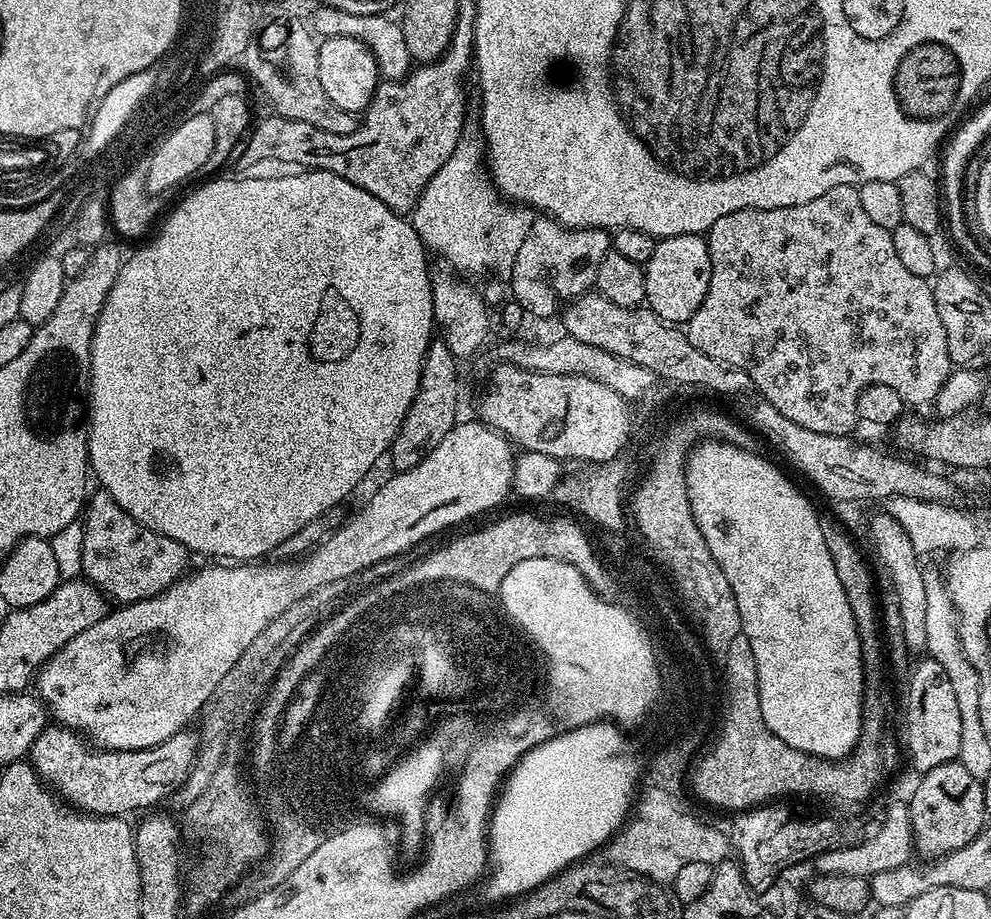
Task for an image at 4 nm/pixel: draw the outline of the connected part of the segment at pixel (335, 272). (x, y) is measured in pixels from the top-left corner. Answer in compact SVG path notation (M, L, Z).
M300 170L300 171L297 171L297 173L298 173L298 174L297 174L297 176L276 176L276 177L274 177L274 176L260 176L260 177L256 177L256 176L244 176L244 177L242 177L242 178L241 178L241 180L208 180L208 181L206 181L206 182L205 182L205 184L204 184L204 185L202 185L202 186L201 186L201 188L196 188L196 189L194 189L194 190L193 190L193 192L192 192L192 193L190 193L190 194L189 194L189 196L188 196L188 197L186 197L186 198L185 198L185 200L184 200L184 201L182 201L182 202L181 202L181 204L180 204L180 205L178 205L178 206L177 206L177 208L176 208L176 209L174 209L174 210L173 210L173 212L172 212L172 213L170 213L170 214L169 214L169 216L168 216L168 217L166 217L166 218L165 218L165 220L164 220L164 225L162 225L162 226L161 226L161 228L160 228L160 229L158 229L158 230L157 230L157 232L156 232L156 237L154 237L154 238L153 238L153 240L152 240L152 241L150 241L150 242L149 242L149 244L144 244L144 245L142 245L142 246L141 246L141 248L140 248L140 249L138 249L138 250L137 250L137 252L136 252L136 253L134 253L134 254L133 254L133 256L132 256L132 257L130 257L130 258L129 258L129 260L128 260L128 257L127 257L127 259L125 259L125 260L124 260L124 261L123 261L123 263L121 263L121 265L120 265L120 273L119 273L119 274L117 274L117 275L116 275L116 280L115 280L115 281L114 281L114 282L113 282L113 283L112 283L112 285L111 285L111 286L110 286L110 290L109 290L109 291L108 291L108 296L107 296L107 298L105 298L105 299L104 299L104 304L103 304L103 306L101 306L101 307L100 307L100 313L99 313L99 314L98 314L98 318L97 318L97 319L96 319L96 325L95 325L95 326L94 326L94 334L93 334L93 335L92 335L92 349L91 349L91 350L90 350L90 382L89 382L89 383L88 383L88 395L87 395L87 397L86 397L86 423L87 423L87 426L88 426L88 463L89 463L89 465L90 465L90 472L91 472L91 475L92 475L92 476L93 476L93 477L94 477L94 480L95 480L95 483L96 483L96 480L97 480L97 482L98 482L98 483L100 483L100 484L97 484L97 485L99 485L99 487L100 487L100 488L101 488L101 489L103 489L103 491L105 491L105 492L108 492L108 493L109 493L109 494L110 494L110 498L114 498L114 502L118 502L118 506L122 506L122 510L126 510L126 514L130 514L130 518L134 518L134 519L135 519L135 520L137 520L137 521L138 521L138 522L142 522L142 526L146 526L146 527L147 527L147 528L149 528L149 529L150 529L150 530L154 530L154 531L155 531L155 532L157 532L157 533L158 533L158 534L162 534L162 535L163 535L163 536L165 536L165 537L166 537L166 538L174 538L174 542L178 542L178 543L179 543L179 544L181 544L181 545L182 545L182 546L186 546L186 547L187 547L187 548L188 548L188 550L189 550L189 553L192 553L192 554L196 554L196 552L201 552L201 554L202 554L202 555L204 555L204 556L216 556L216 557L212 557L212 558L223 558L223 559L224 559L224 560L225 560L225 561L228 561L228 562L256 562L256 561L259 561L259 560L260 560L260 559L261 559L261 558L264 558L264 557L267 557L267 556L264 556L264 555L266 555L266 554L267 554L267 552L268 552L268 555L269 555L269 554L272 554L272 553L275 553L275 551L276 551L276 548L277 548L277 546L278 546L278 545L279 545L279 544L281 544L281 543L282 543L282 542L286 542L286 538L290 538L290 534L298 534L298 530L302 530L302 526L306 526L306 522L310 522L310 521L311 521L311 520L313 520L313 519L314 519L314 518L318 518L318 517L319 517L319 516L320 516L320 515L321 515L321 514L322 514L322 513L323 513L323 512L328 512L328 511L329 511L329 510L330 510L330 509L331 509L331 508L339 508L339 507L341 507L341 505L343 505L343 504L344 504L344 503L345 503L345 502L344 502L344 501L343 501L343 500L344 500L344 499L346 499L346 498L347 498L347 496L348 496L348 495L350 495L350 494L351 494L351 492L352 492L352 491L354 491L354 490L355 490L355 488L356 488L356 487L358 487L358 486L359 486L359 484L360 484L360 483L362 483L362 482L363 482L363 480L364 480L364 475L366 475L366 474L367 474L367 475L369 475L369 473L371 473L371 472L372 472L372 467L373 467L373 466L374 466L374 462L378 462L378 458L379 458L379 457L380 457L380 456L383 456L383 455L385 455L385 453L387 453L387 452L388 452L388 451L389 451L389 449L391 449L391 446L392 446L392 443L393 443L393 442L394 442L394 438L395 438L395 437L396 437L396 435L397 435L397 434L398 434L398 430L399 430L399 429L400 429L400 427L401 427L401 426L402 426L402 422L403 422L403 421L404 421L404 419L405 419L405 418L406 418L406 414L407 414L407 413L408 413L408 411L409 411L409 410L410 410L410 406L411 406L411 405L412 405L412 403L413 403L413 402L414 402L414 394L418 394L418 386L419 386L419 385L420 385L420 379L421 379L421 378L422 378L422 366L423 366L423 365L424 365L424 359L425 359L425 358L426 358L426 350L427 350L427 349L428 349L428 347L429 347L429 346L430 346L430 345L431 345L431 344L432 344L432 342L433 342L433 339L434 339L434 325L435 325L435 322L436 322L436 319L435 319L435 318L434 318L434 302L433 302L433 301L432 301L432 272L431 272L431 271L430 271L430 267L429 267L429 268L428 268L428 258L430 258L430 256L429 256L429 253L428 253L428 252L427 252L427 251L426 251L426 249L425 249L425 247L424 247L424 243L423 243L423 242L422 242L422 241L421 241L421 240L420 240L420 235L419 235L419 234L417 234L417 232L416 232L416 231L415 231L415 230L414 230L414 226L413 226L413 225L412 225L412 221L411 221L411 219L408 219L408 218L405 218L405 217L404 217L404 216L403 216L403 215L401 215L401 213L399 213L399 212L395 212L395 211L394 211L394 210L390 210L390 206L386 206L386 205L385 205L385 204L383 204L383 203L382 203L382 201L381 201L381 200L379 200L379 199L378 199L378 198L374 198L374 194L370 194L370 193L369 193L369 192L367 192L367 191L366 191L366 190L362 190L362 189L361 189L361 188L359 188L359 187L358 187L358 186L354 186L354 182L346 182L346 178L342 178L342 177L341 177L341 176L339 176L339 175L338 175L338 174L334 174L334 173L333 173L333 172L317 172L317 171L315 171L315 170Z

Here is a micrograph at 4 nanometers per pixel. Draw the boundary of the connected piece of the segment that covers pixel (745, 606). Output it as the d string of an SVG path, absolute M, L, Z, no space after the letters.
M703 440L697 443L696 447L688 455L687 461L687 477L688 477L688 494L689 504L692 507L694 522L700 530L703 530L704 536L708 536L708 546L712 547L712 552L716 552L716 560L723 567L723 574L726 576L730 587L734 592L734 599L738 602L738 613L741 615L743 624L743 633L749 639L750 647L754 654L754 663L757 666L757 688L758 698L761 699L762 718L768 729L771 730L778 738L782 738L782 742L786 742L790 746L794 746L798 750L808 753L810 756L819 756L822 760L830 760L839 762L849 756L856 749L856 743L860 741L860 727L864 725L864 663L862 662L862 650L860 649L860 639L858 638L858 630L854 622L854 614L850 610L850 602L846 602L846 590L842 590L842 582L838 582L838 570L834 570L834 558L830 558L830 550L826 550L826 538L822 538L822 526L820 525L821 513L812 509L812 504L792 485L792 480L780 468L775 468L769 461L769 457L756 456L754 453L747 452L738 446L724 444L722 441Z

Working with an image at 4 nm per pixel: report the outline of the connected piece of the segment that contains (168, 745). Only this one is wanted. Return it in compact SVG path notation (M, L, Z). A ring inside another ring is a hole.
M49 726L44 728L42 734L40 734L36 741L32 743L30 749L30 763L40 775L41 780L43 780L45 784L55 789L61 801L67 802L69 805L71 805L71 807L79 810L81 813L91 814L93 816L119 816L124 818L129 815L127 812L136 812L139 810L139 808L149 807L148 809L151 809L153 806L156 806L151 806L151 804L156 804L160 799L163 798L163 796L170 795L176 787L179 789L181 785L187 781L188 776L192 772L192 767L196 762L197 747L197 733L195 731L192 732L192 730L185 730L182 732L175 732L173 736L170 737L170 739L168 739L166 742L162 742L153 748L143 748L142 750L114 750L113 752L109 752L107 750L97 750L91 743L89 743L87 739L85 739L85 737L81 736L79 732L74 732L70 728L63 726Z

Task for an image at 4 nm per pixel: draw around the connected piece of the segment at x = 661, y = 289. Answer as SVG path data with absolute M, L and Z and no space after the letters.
M682 234L681 236L666 236L657 239L654 246L654 255L650 262L644 265L644 277L646 278L646 304L658 318L662 318L668 324L677 326L687 325L688 319L702 306L702 298L706 298L706 290L710 286L710 250L708 241L703 235Z

